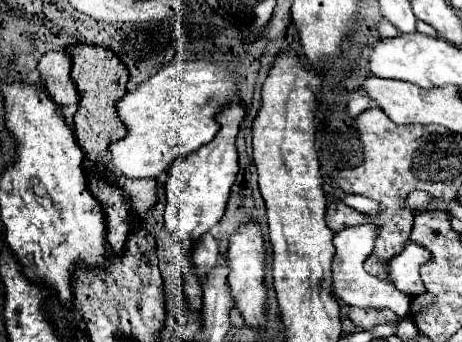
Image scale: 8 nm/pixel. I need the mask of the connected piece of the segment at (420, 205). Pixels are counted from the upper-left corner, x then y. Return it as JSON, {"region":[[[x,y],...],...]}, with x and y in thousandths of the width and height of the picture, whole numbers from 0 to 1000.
{"region":[[[898,556],[898,561],[890,561],[890,567],[877,579],[877,608],[894,614],[894,620],[929,614],[933,591],[937,591],[937,573],[933,573],[929,561],[907,561],[907,556]]]}

